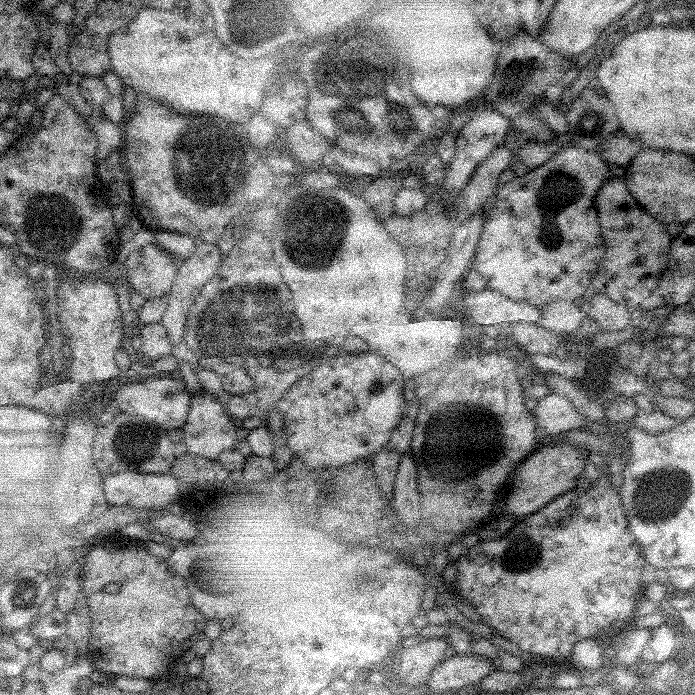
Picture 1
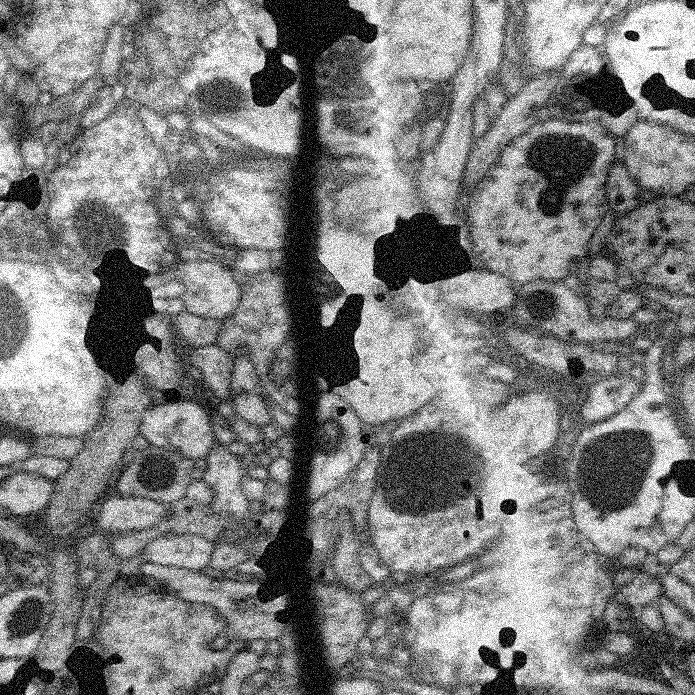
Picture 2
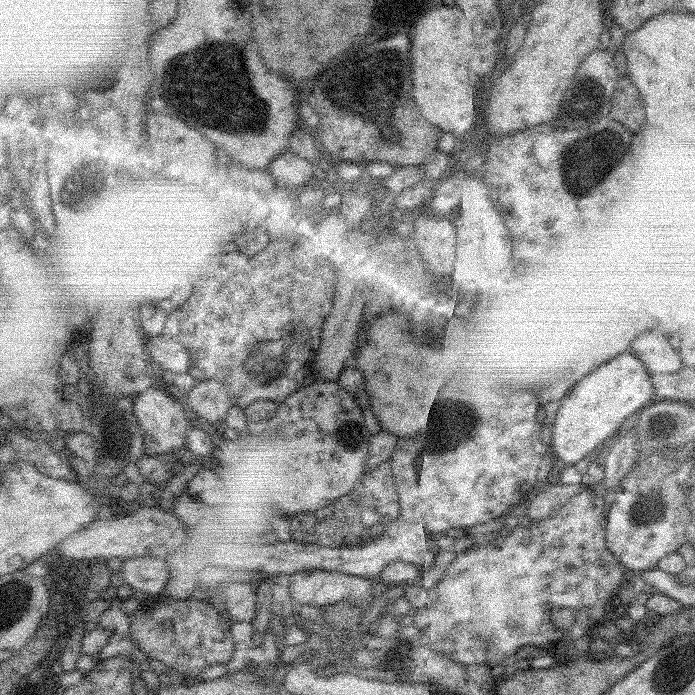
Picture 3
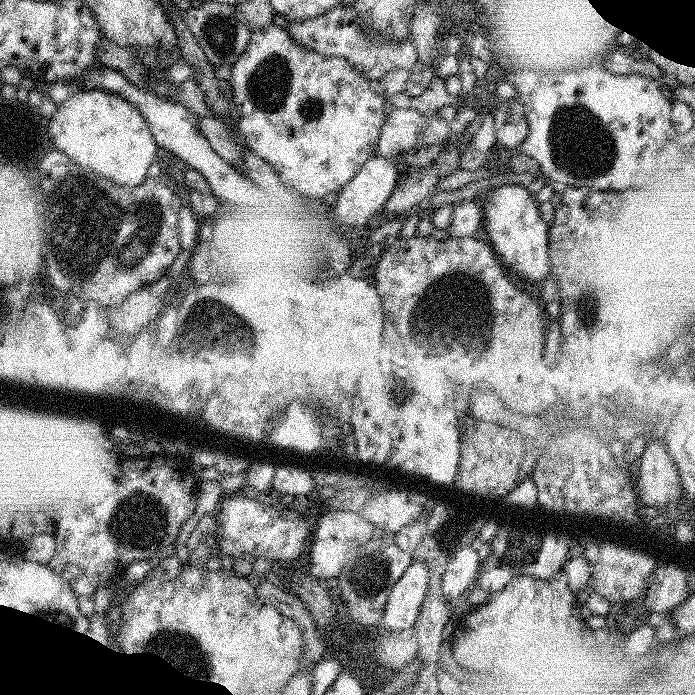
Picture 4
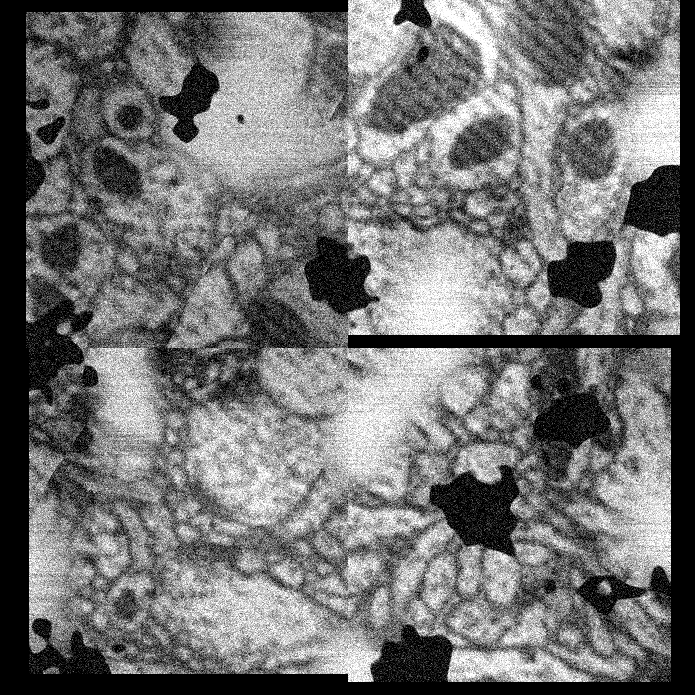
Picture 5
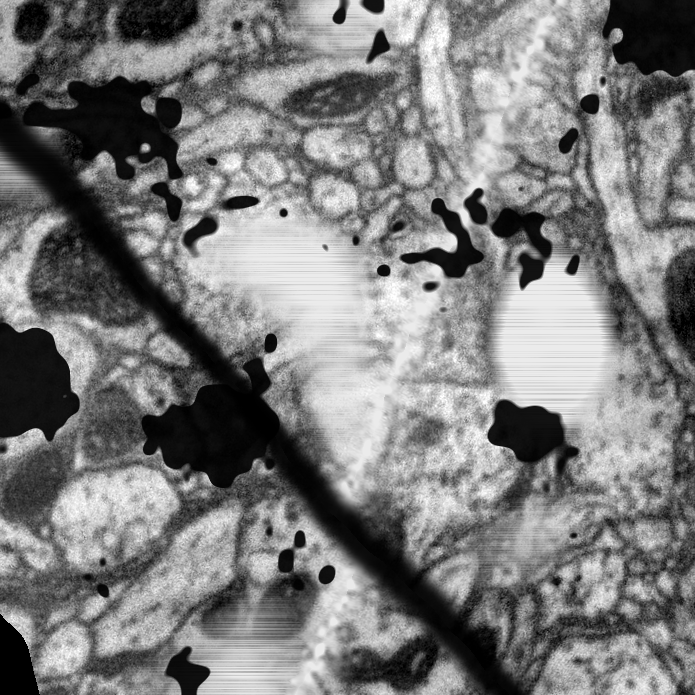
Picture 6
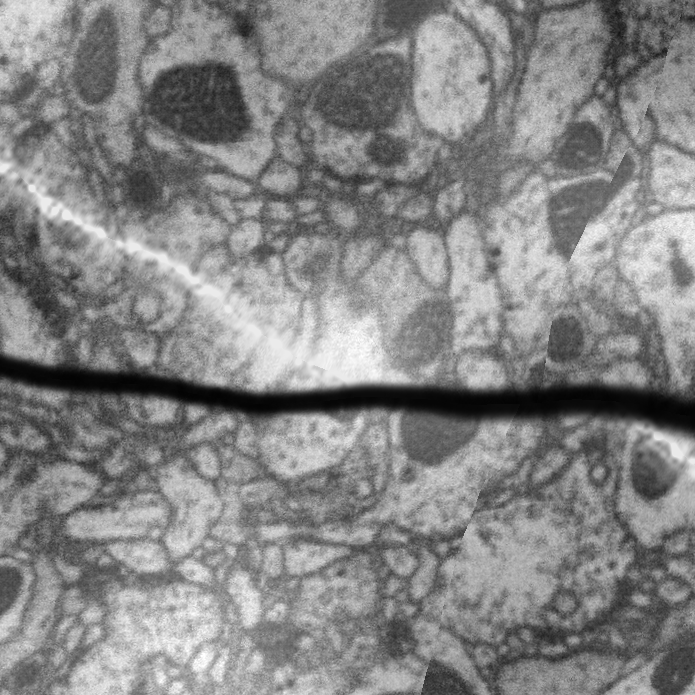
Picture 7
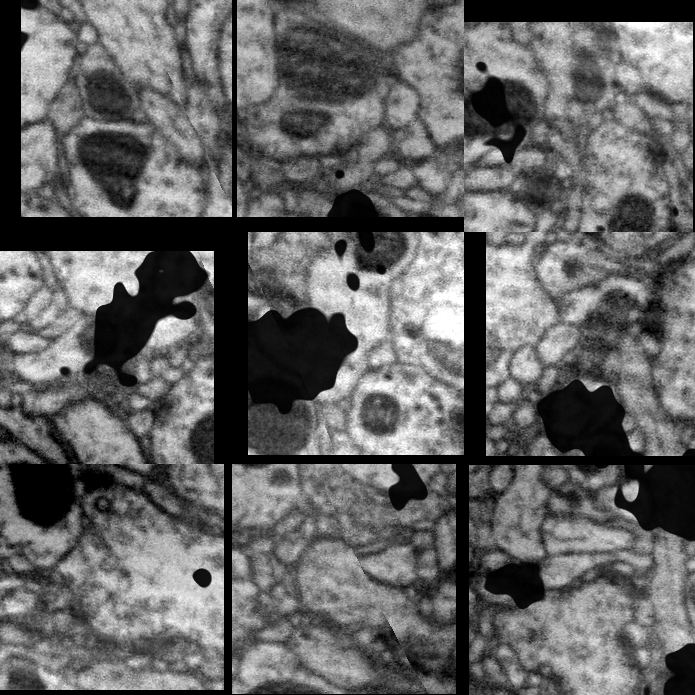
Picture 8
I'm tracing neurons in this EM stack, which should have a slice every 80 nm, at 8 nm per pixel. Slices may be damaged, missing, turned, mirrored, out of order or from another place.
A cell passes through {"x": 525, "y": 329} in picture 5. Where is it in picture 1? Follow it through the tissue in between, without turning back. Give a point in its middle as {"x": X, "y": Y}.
{"x": 155, "y": 345}

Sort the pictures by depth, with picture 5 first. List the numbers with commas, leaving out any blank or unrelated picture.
5, 6, 3, 7, 8, 2, 4, 1

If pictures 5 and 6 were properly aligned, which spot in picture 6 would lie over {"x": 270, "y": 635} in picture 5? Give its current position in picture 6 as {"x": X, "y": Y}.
{"x": 640, "y": 385}

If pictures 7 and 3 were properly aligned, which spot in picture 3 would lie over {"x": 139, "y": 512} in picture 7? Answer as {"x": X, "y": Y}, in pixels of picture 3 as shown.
{"x": 147, "y": 533}

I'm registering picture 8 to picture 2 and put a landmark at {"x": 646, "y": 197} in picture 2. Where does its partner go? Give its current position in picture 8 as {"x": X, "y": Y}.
{"x": 36, "y": 196}

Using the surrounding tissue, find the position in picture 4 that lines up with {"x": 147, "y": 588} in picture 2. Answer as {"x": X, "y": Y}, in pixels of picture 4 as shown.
{"x": 474, "y": 620}

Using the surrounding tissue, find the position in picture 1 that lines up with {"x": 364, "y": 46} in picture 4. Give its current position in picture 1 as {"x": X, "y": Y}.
{"x": 626, "y": 262}

